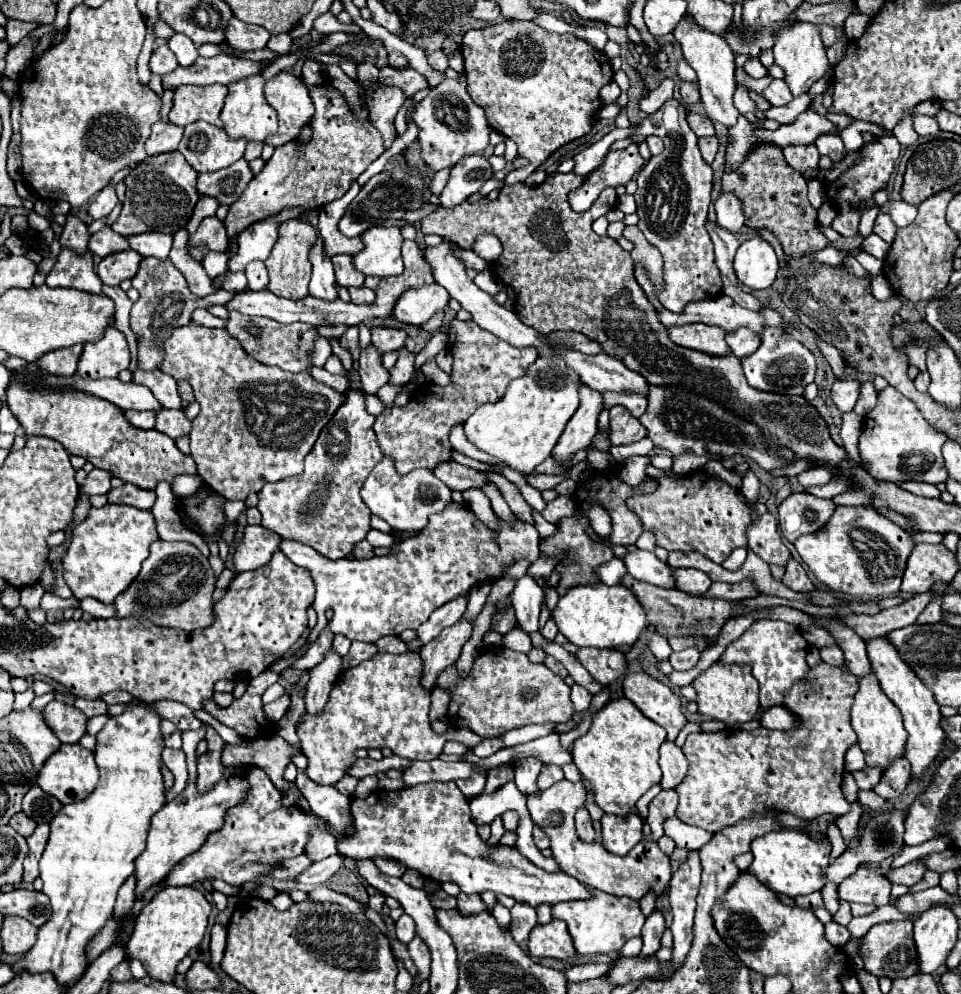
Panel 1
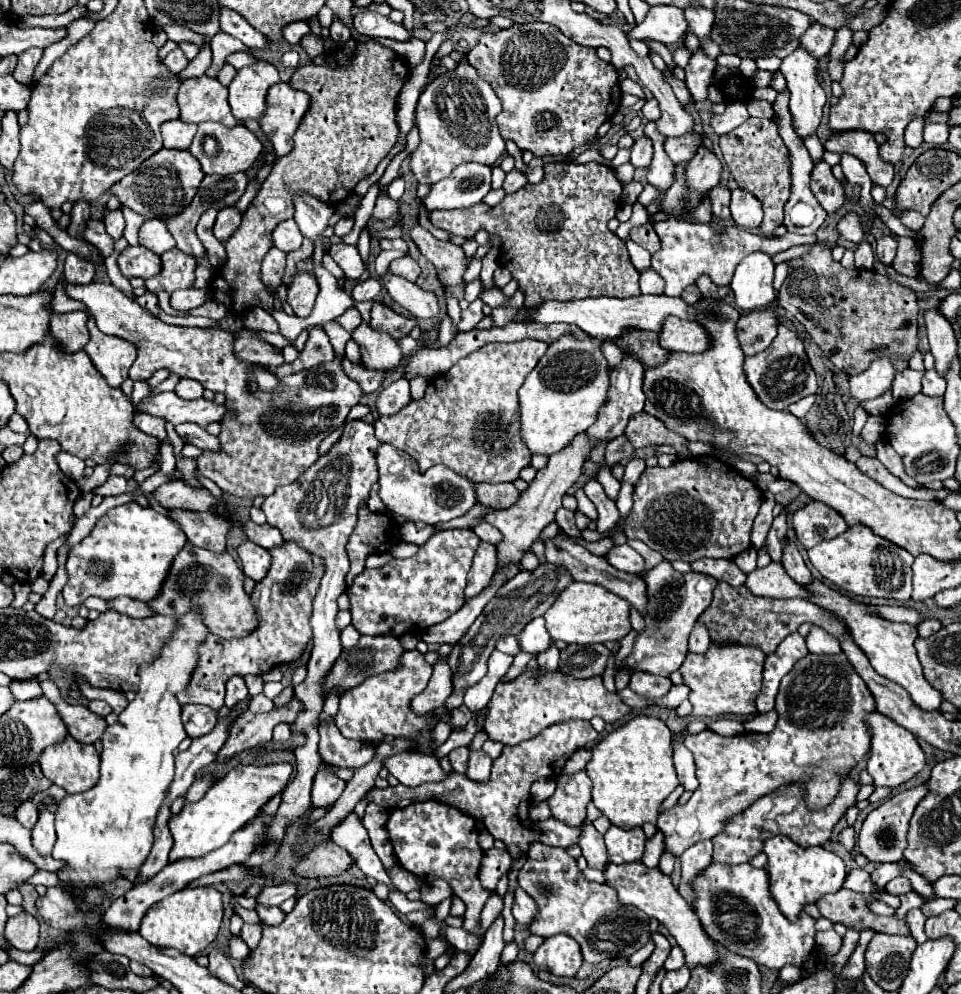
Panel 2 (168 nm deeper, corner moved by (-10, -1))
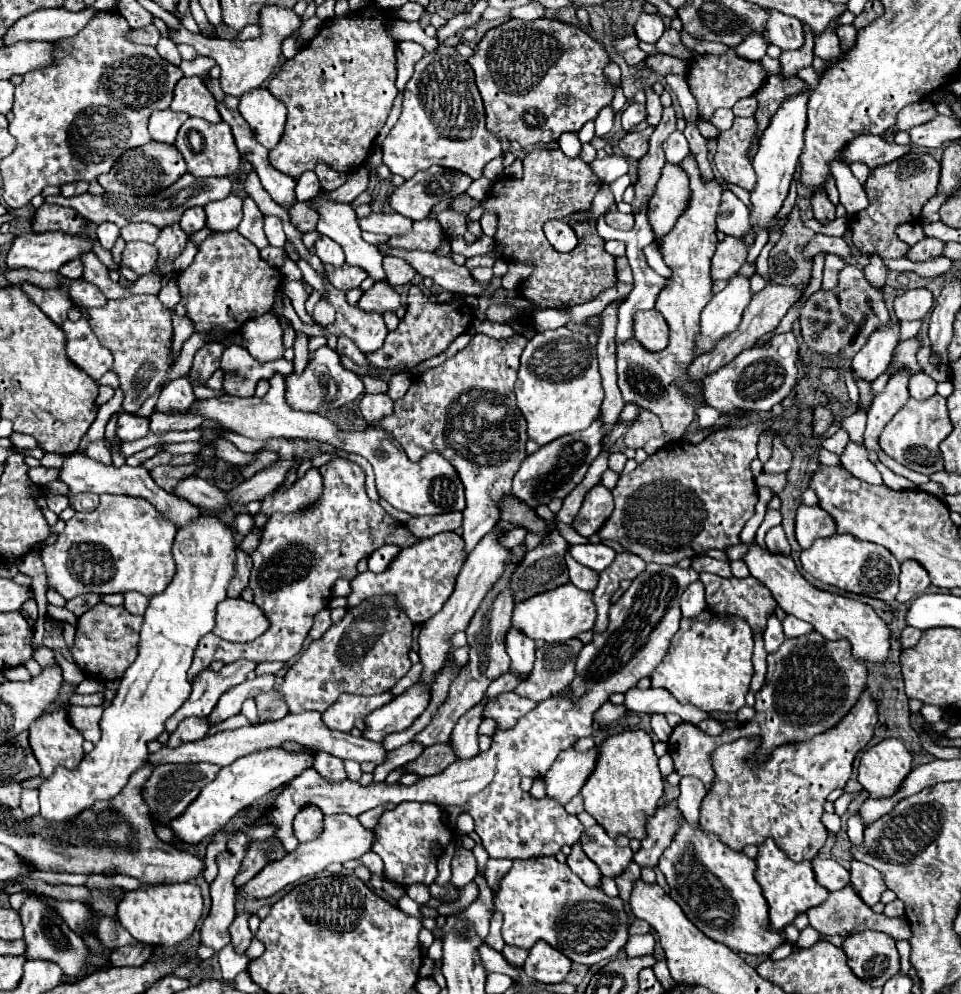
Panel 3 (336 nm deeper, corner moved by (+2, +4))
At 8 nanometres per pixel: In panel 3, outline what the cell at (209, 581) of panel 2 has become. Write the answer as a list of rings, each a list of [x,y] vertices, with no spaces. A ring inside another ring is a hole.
[[[226,598],[218,604],[214,634],[228,642],[252,642],[270,628],[268,618],[254,602]]]

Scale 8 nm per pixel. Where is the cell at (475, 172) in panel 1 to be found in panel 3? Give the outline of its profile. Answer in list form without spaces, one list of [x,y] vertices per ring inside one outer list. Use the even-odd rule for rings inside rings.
[[[434,166],[416,172],[402,186],[394,188],[388,196],[388,204],[394,212],[410,220],[424,220],[438,202],[464,194],[470,184],[472,180],[462,176],[462,172],[450,172],[448,168]]]

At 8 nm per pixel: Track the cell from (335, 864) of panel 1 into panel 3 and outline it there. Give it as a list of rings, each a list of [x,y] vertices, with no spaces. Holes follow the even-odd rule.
[[[240,914],[236,916],[234,924],[230,926],[230,936],[232,936],[232,946],[238,954],[244,954],[246,948],[250,946],[252,940],[252,932],[248,930],[248,914]]]

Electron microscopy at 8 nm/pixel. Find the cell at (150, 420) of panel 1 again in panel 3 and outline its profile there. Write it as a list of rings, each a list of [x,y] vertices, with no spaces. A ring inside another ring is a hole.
[[[122,412],[122,414],[118,416],[116,434],[118,434],[118,438],[120,438],[122,442],[144,438],[148,432],[150,432],[150,422],[148,422],[148,418],[138,418],[138,416],[132,416],[132,414],[128,414],[128,412]]]

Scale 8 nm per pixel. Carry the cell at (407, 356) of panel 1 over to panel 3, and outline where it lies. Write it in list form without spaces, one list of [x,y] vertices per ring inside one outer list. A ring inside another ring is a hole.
[[[370,394],[360,400],[360,414],[366,426],[376,426],[384,416],[392,412],[392,398],[388,394]]]

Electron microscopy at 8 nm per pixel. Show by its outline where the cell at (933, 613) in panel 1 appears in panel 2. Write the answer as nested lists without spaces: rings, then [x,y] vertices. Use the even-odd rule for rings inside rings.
[[[926,619],[926,621],[922,621],[922,623],[918,625],[918,633],[920,633],[922,637],[928,637],[928,635],[936,633],[940,627],[942,627],[942,623],[940,623],[938,619]]]

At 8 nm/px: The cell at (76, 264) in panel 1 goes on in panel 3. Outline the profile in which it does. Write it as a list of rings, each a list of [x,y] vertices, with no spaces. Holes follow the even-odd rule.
[[[72,260],[70,264],[64,264],[58,272],[68,280],[78,280],[84,272],[84,264],[82,264],[82,260]]]

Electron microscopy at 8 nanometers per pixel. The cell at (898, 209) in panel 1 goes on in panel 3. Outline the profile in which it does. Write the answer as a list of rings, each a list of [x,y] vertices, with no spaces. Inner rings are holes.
[[[834,164],[832,176],[836,180],[840,204],[846,208],[846,214],[854,216],[864,210],[864,186],[848,170],[848,164]]]

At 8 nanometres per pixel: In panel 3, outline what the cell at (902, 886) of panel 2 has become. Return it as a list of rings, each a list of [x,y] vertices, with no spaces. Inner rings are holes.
[[[854,860],[850,870],[850,886],[868,906],[874,906],[876,902],[880,902],[880,894],[886,890],[882,884],[882,876],[878,876],[878,870]]]

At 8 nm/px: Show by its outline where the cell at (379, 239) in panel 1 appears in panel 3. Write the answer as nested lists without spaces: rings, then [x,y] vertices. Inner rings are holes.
[[[384,258],[384,272],[386,272],[386,280],[392,286],[402,286],[402,284],[410,284],[414,274],[414,268],[410,264],[406,264],[402,258]]]

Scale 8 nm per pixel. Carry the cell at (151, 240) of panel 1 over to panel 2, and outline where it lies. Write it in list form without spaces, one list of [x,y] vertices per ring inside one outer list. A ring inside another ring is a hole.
[[[160,219],[144,221],[144,225],[140,227],[140,245],[154,251],[156,255],[176,249],[176,241],[174,241],[172,233]]]

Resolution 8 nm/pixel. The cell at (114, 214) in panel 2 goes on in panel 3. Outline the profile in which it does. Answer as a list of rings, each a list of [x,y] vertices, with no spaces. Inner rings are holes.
[[[100,224],[98,230],[96,230],[96,236],[100,240],[100,246],[104,250],[112,250],[112,246],[116,244],[118,236],[120,236],[120,230],[116,224]]]

